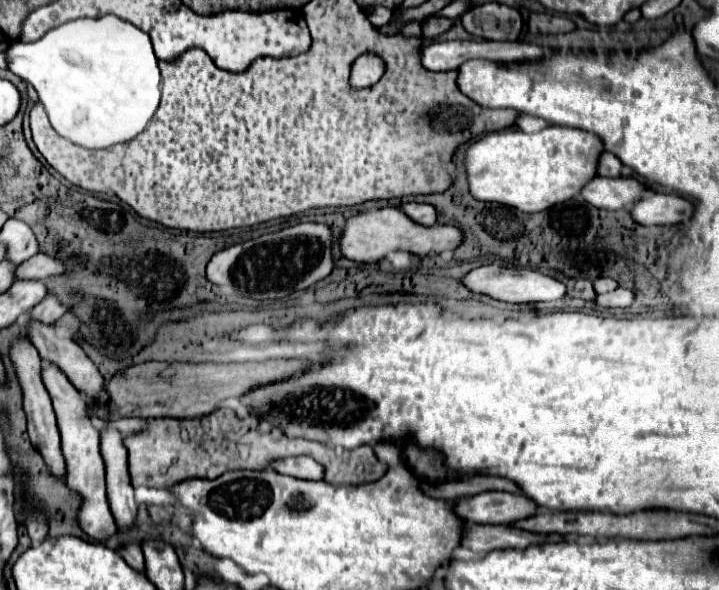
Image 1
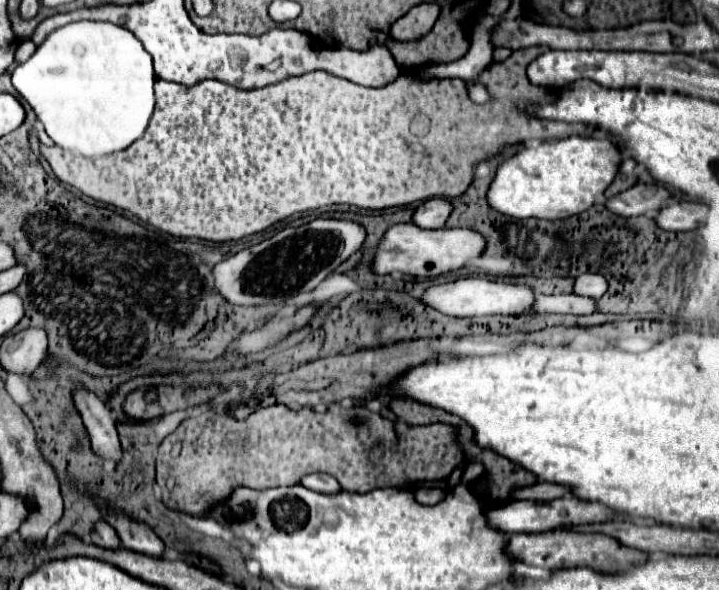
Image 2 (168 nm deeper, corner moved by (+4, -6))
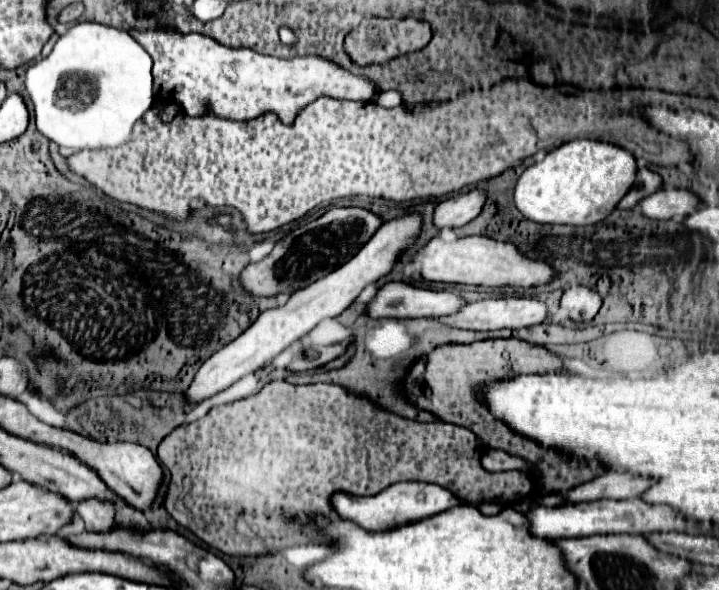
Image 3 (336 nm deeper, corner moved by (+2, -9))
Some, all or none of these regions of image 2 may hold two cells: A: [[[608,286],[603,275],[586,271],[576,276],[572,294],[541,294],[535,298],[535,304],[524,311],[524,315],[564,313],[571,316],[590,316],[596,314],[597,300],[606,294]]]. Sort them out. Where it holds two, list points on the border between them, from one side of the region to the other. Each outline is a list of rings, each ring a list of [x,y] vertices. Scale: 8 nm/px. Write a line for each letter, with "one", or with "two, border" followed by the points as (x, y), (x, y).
A: two, border (573, 294), (580, 294), (596, 300)

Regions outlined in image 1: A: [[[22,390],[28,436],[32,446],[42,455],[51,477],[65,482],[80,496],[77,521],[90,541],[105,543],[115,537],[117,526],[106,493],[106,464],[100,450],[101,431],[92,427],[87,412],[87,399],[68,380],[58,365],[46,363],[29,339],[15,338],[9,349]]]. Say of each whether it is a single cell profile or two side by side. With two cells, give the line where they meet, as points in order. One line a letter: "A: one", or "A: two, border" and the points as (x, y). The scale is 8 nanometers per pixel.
A: two, border (44, 364), (40, 376), (49, 394), (56, 419), (61, 453), (66, 463), (66, 481)

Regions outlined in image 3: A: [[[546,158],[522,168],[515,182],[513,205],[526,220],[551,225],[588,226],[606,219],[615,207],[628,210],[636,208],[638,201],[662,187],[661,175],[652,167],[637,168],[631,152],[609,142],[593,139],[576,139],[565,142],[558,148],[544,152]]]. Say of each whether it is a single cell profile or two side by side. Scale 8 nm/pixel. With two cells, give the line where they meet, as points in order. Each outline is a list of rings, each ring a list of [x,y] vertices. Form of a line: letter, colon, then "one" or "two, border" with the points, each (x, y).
A: two, border (637, 168), (634, 171), (634, 182), (617, 202), (617, 206)

